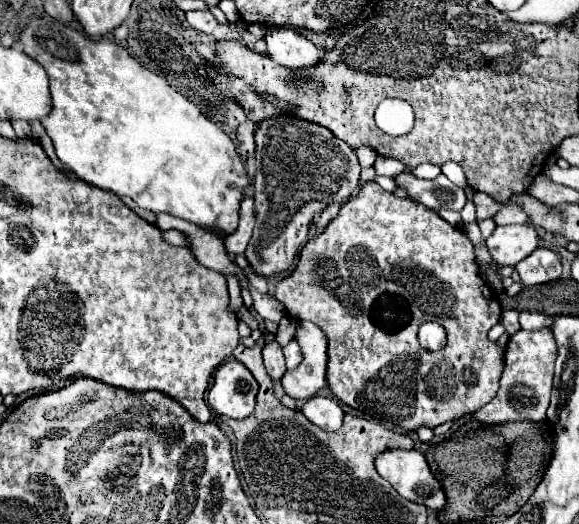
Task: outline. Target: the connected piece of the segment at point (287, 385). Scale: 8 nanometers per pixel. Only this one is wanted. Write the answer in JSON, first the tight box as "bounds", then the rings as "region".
{"bounds":[282,322,328,400],"region":[[[300,322],[298,328],[296,328],[294,340],[300,344],[302,354],[304,354],[304,360],[300,362],[298,368],[288,370],[282,376],[282,386],[284,386],[286,394],[292,396],[294,400],[306,400],[306,398],[316,396],[316,392],[322,386],[326,386],[326,362],[328,362],[328,356],[326,356],[326,340],[324,340],[324,332],[316,324],[312,324],[312,322]]]}

